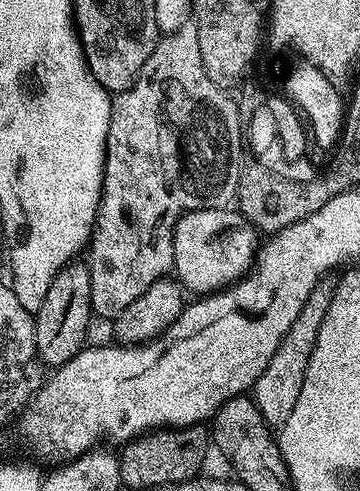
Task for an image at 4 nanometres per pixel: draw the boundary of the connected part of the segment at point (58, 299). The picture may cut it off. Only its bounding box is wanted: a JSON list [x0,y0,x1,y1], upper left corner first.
[34,260,92,367]

